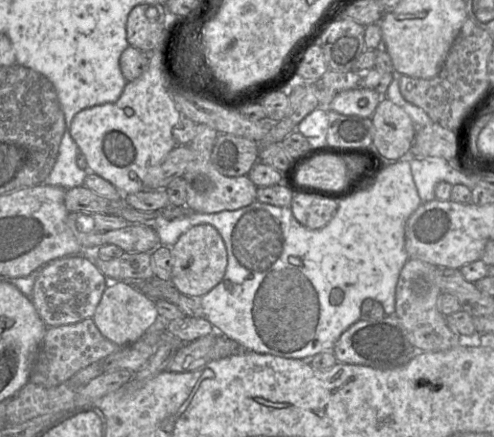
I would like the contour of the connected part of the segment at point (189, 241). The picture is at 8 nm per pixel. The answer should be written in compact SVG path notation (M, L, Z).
M201 224L182 234L171 247L171 283L183 295L202 297L218 285L226 272L227 250L218 230L210 224Z

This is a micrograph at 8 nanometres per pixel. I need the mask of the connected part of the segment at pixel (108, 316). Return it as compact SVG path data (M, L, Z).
M106 278L106 288L92 319L105 338L119 346L125 346L141 339L157 316L153 299L137 291L130 282Z

